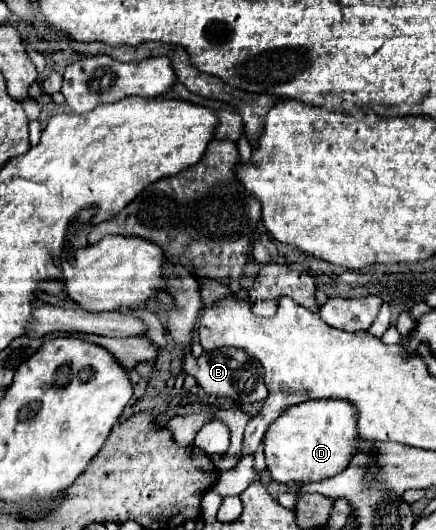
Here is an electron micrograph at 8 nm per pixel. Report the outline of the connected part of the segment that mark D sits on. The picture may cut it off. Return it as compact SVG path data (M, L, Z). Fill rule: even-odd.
M321 399L289 407L265 433L265 461L277 483L317 483L339 475L359 449L359 411L345 399Z

